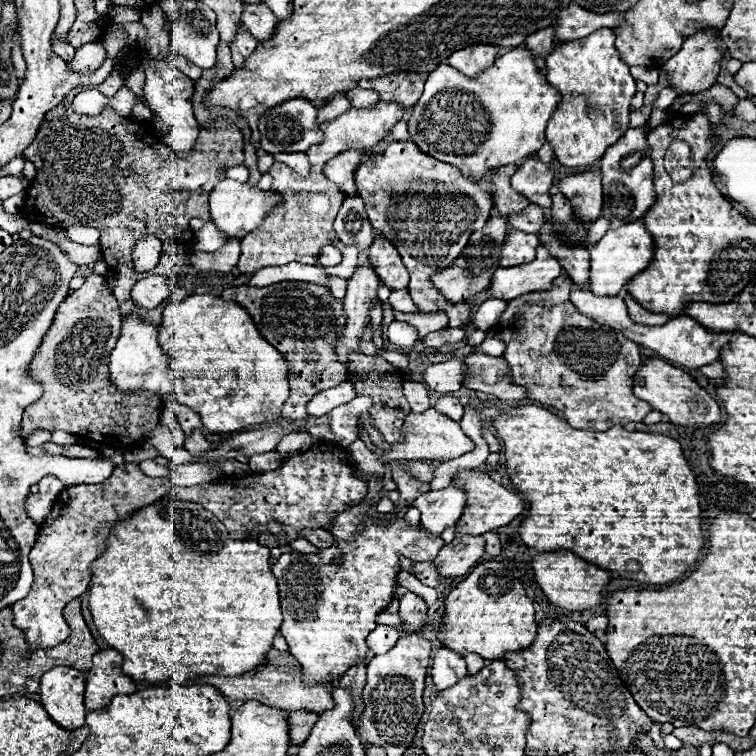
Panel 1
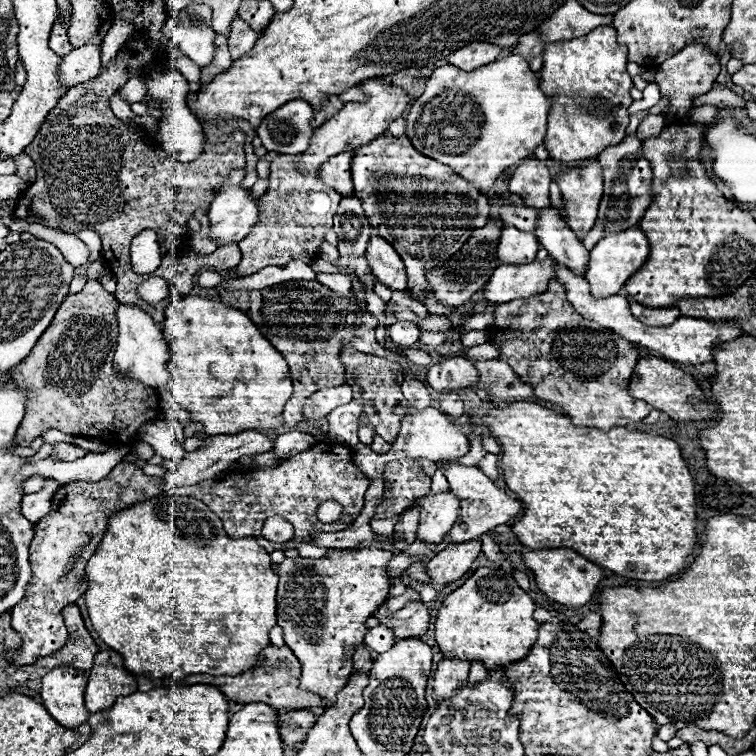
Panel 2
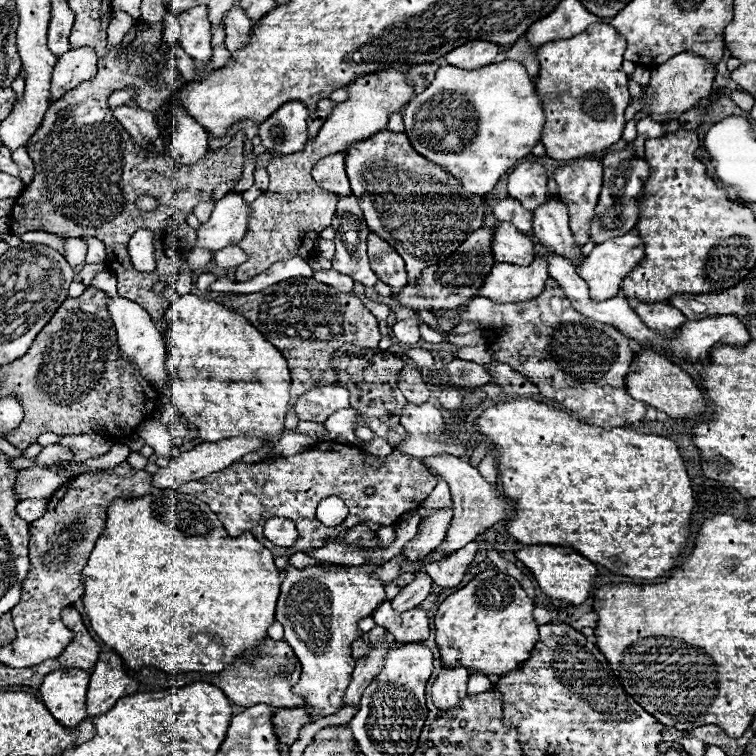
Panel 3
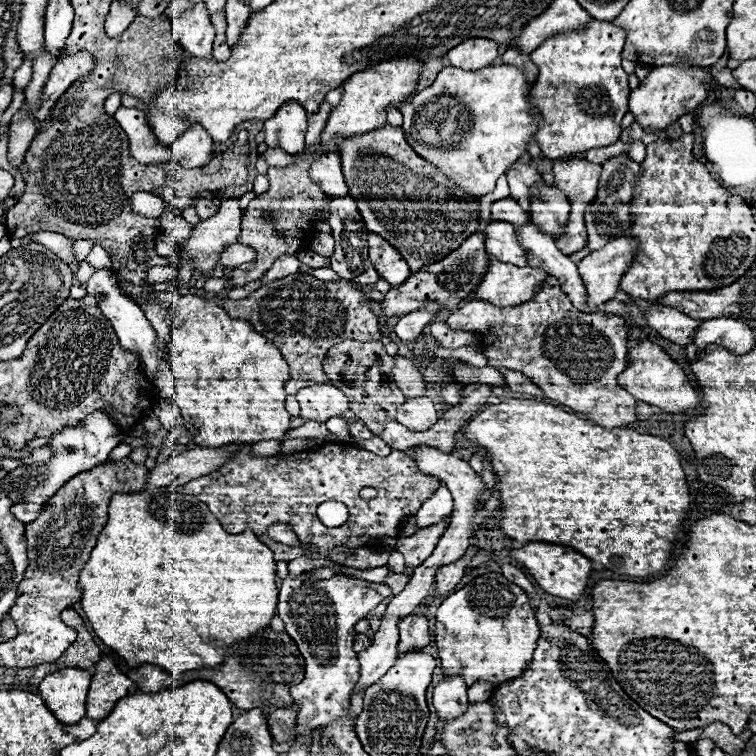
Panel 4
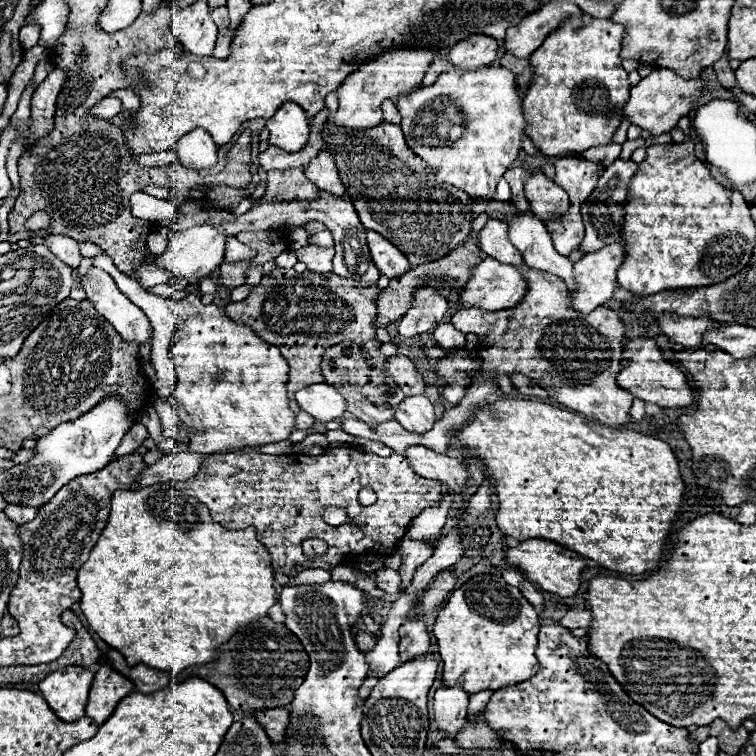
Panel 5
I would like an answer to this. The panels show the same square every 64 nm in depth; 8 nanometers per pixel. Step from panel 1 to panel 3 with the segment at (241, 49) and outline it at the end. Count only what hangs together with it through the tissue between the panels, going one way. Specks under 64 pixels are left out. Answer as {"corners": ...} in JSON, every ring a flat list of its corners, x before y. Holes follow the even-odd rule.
{"corners":[[238,6,232,8,232,12,226,16,226,48,230,52,244,48,250,34,252,34,252,22,248,20,248,16,244,16]]}

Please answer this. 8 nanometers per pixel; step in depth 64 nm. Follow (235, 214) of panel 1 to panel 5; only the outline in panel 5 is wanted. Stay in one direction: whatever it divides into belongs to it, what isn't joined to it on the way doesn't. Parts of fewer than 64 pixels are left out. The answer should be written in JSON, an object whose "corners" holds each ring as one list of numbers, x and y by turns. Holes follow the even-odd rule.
{"corners":[[202,224,196,228,186,228,182,232,176,232,168,240,168,250,162,256,156,256,156,264,164,270,170,270,176,278,188,278,190,282,196,282,198,278,210,276,224,258,224,248,230,234,222,232,220,224]]}

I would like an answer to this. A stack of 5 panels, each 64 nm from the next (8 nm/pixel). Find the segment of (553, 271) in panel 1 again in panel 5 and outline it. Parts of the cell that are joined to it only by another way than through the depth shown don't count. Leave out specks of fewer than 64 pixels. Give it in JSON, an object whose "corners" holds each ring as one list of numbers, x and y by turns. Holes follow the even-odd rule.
{"corners":[[486,258,476,266,460,300,464,308,480,306,484,310,504,310,520,304,526,292,528,280,516,266]]}

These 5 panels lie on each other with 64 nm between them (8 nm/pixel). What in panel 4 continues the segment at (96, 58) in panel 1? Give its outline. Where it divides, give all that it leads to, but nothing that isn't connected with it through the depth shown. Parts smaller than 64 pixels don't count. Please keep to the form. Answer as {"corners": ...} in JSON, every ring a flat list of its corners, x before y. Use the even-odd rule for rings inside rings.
{"corners":[[78,50,74,54,66,54,66,56,60,56,56,66,52,68,50,72,50,78,48,78,48,84,44,88,44,96,42,96,42,108,36,116,36,120,42,124,52,106,58,102,58,98,80,78,80,76,86,76,94,70,94,56,86,50]]}

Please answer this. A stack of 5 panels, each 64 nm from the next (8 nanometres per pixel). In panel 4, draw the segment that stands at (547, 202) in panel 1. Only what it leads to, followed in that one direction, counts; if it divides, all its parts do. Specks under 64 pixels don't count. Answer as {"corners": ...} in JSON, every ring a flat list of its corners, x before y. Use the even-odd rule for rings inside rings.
{"corners":[[518,164,506,172,510,198,514,198,522,210,530,210,530,190,542,182,542,174,532,164]]}

